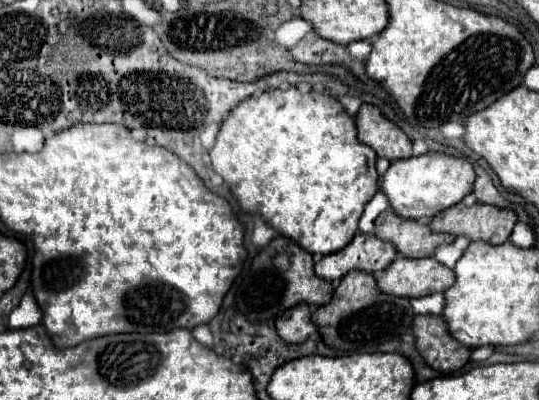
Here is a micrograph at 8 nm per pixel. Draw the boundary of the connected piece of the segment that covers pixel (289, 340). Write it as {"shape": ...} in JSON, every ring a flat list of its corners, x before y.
{"shape":[[298,304,282,312,276,318,276,330,286,344,304,344,316,332,316,326,310,320,310,306]]}

